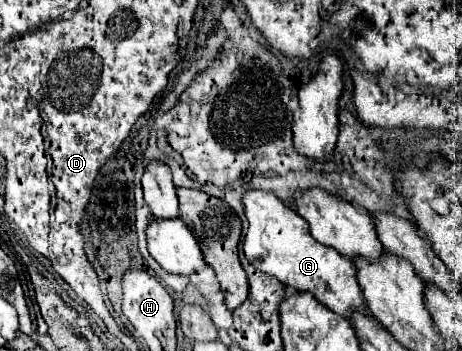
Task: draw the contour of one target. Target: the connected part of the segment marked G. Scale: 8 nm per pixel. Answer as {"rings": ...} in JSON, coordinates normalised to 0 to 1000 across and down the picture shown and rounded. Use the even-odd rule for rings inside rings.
{"rings":[[[539,541],[526,558],[526,581],[530,615],[539,627],[526,718],[561,775],[595,786],[604,803],[643,832],[673,832],[686,860],[751,912],[764,912],[768,889],[803,900],[773,798],[773,764],[729,712],[686,695],[686,684],[677,684],[669,661],[665,627],[656,627],[582,547]]]}

